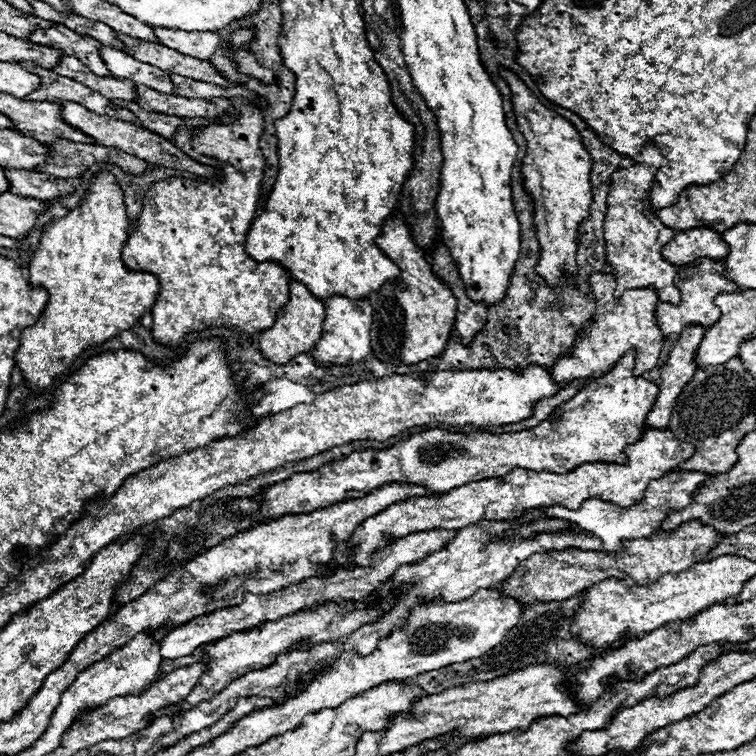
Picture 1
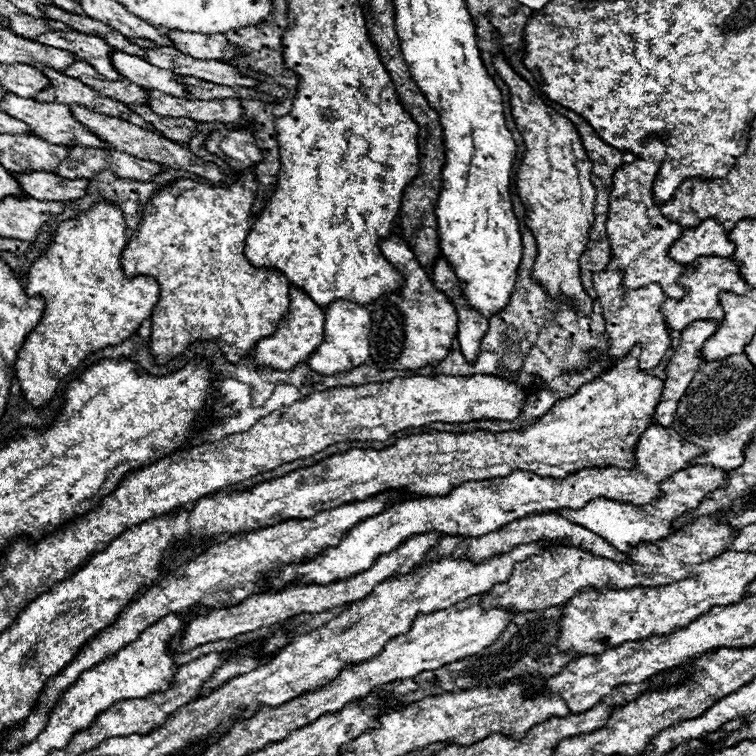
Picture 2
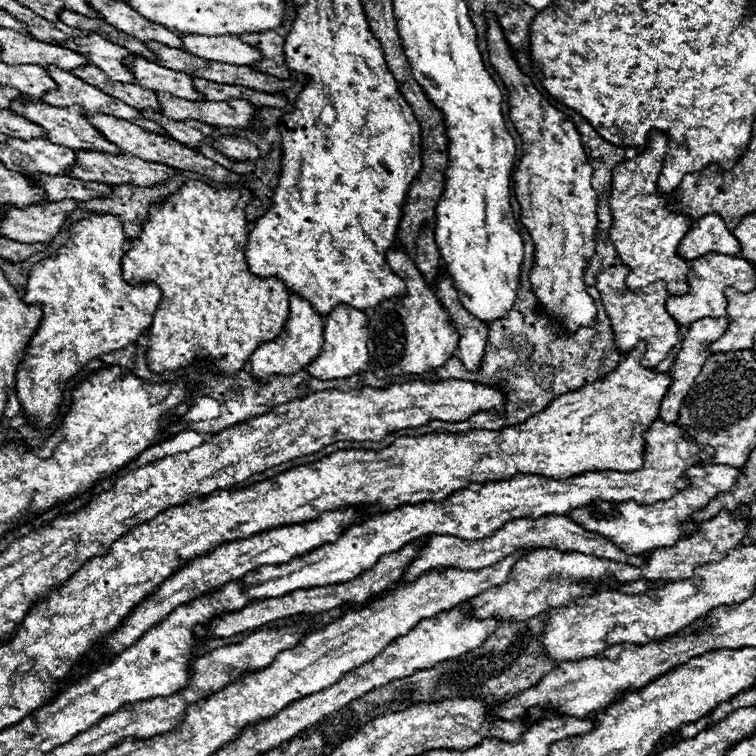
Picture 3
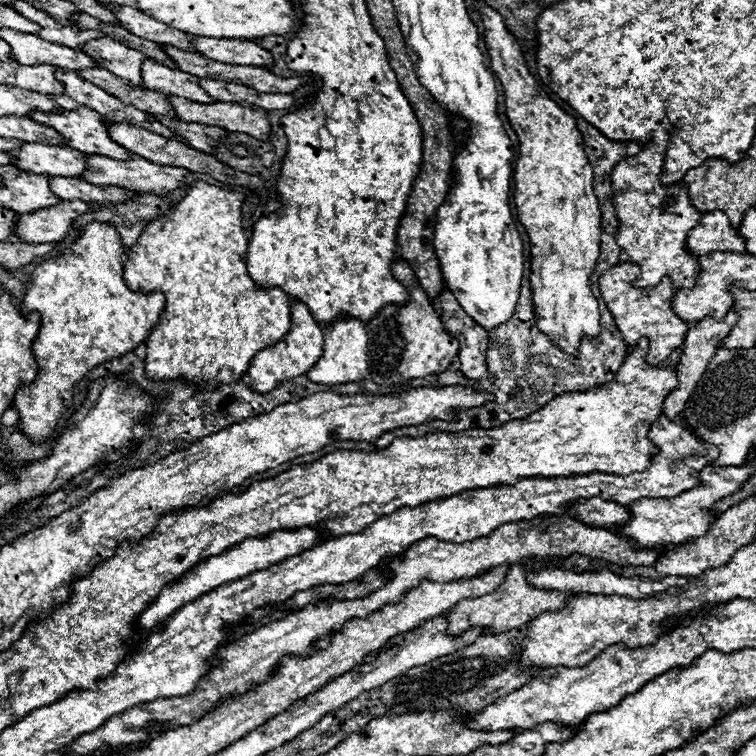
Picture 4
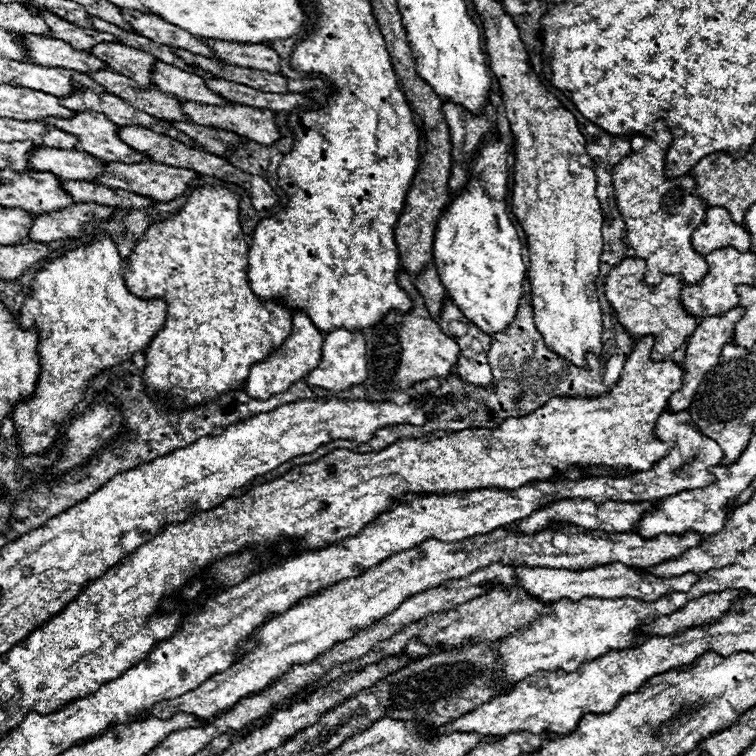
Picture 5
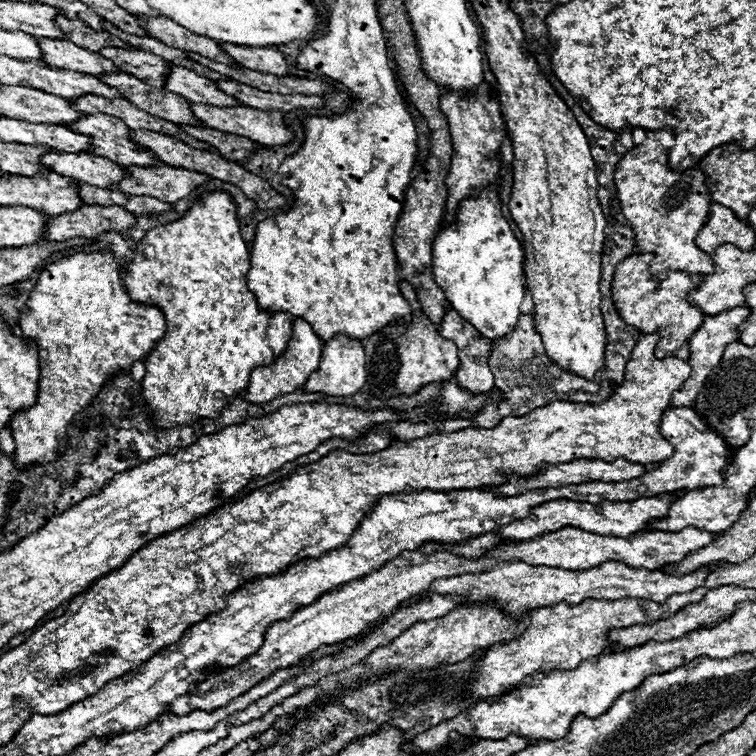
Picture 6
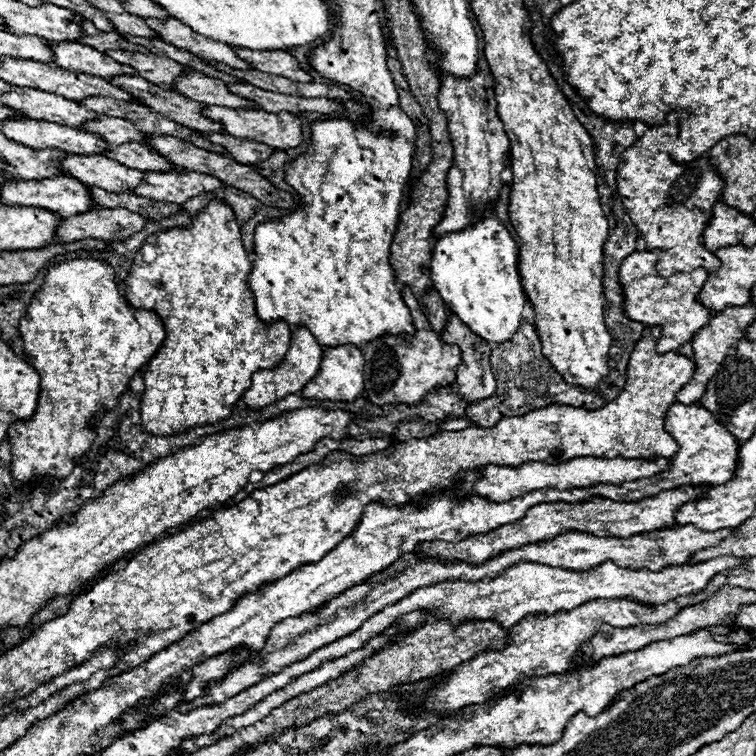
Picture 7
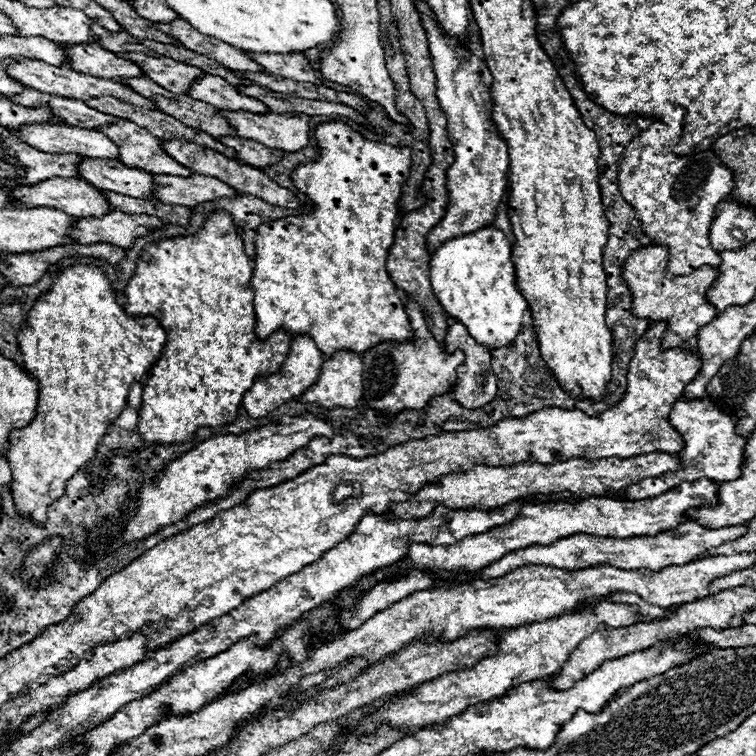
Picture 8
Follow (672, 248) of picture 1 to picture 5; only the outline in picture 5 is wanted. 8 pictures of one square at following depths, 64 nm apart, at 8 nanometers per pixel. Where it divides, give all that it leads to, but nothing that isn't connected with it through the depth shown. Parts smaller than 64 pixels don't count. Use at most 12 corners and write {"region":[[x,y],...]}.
{"region":[[708,208],[692,248],[732,246],[748,252],[750,236],[724,208]]}

